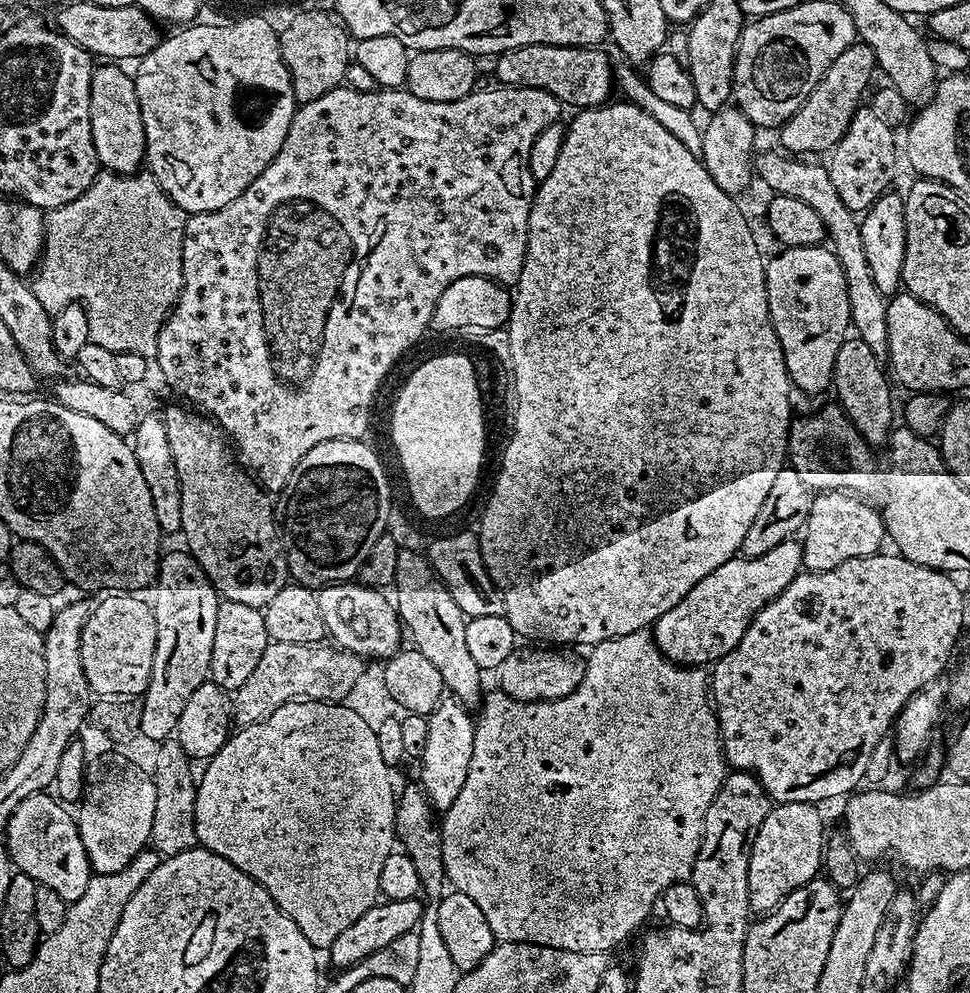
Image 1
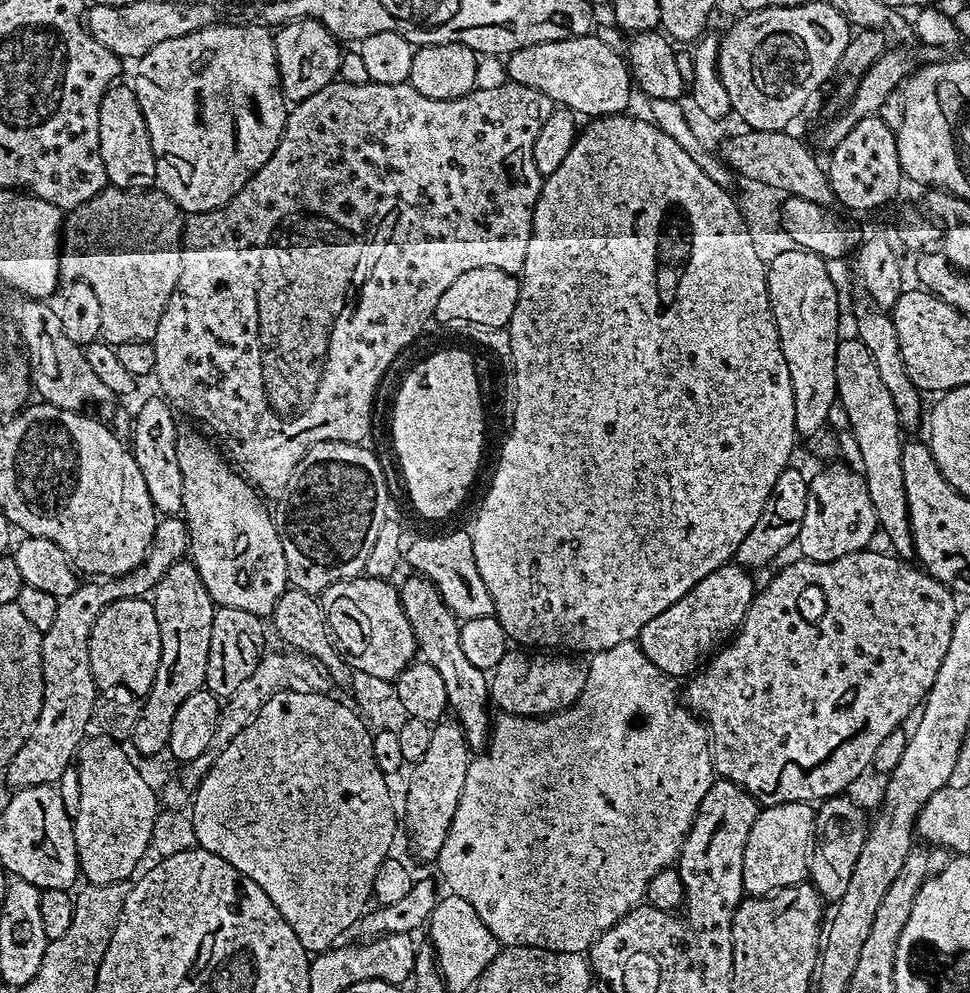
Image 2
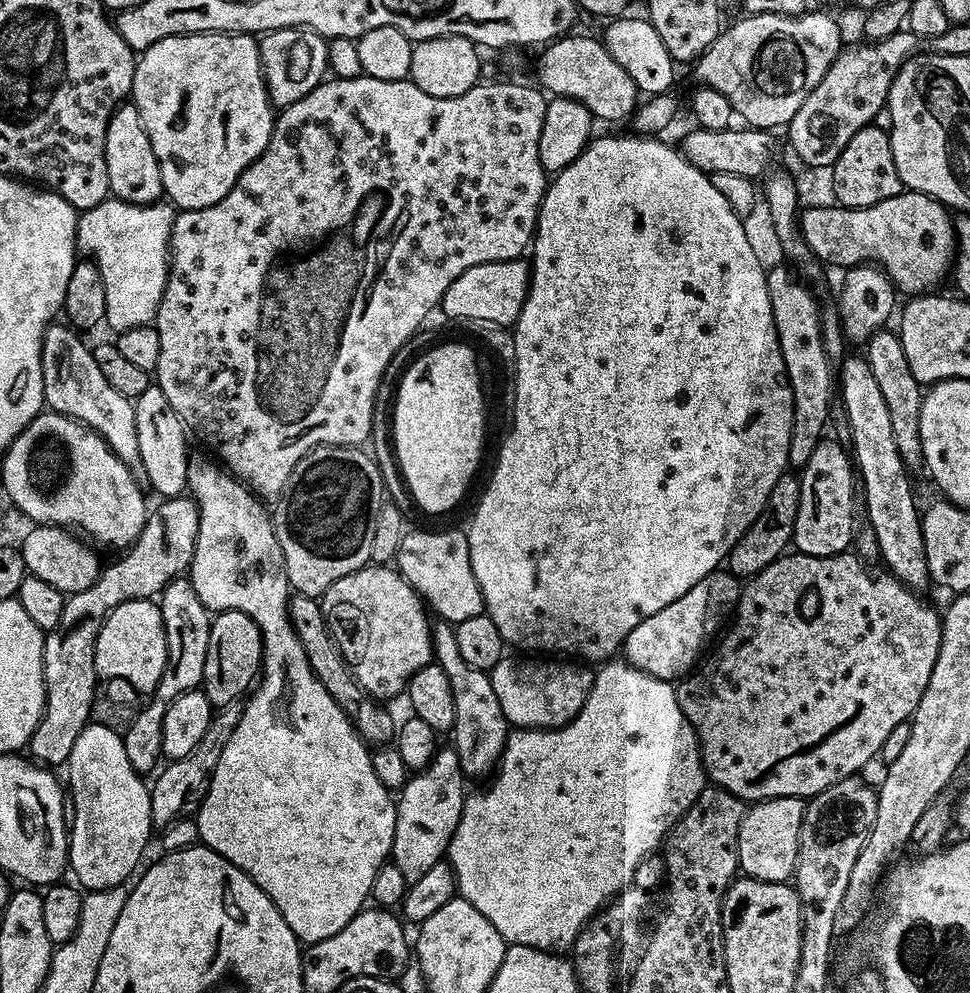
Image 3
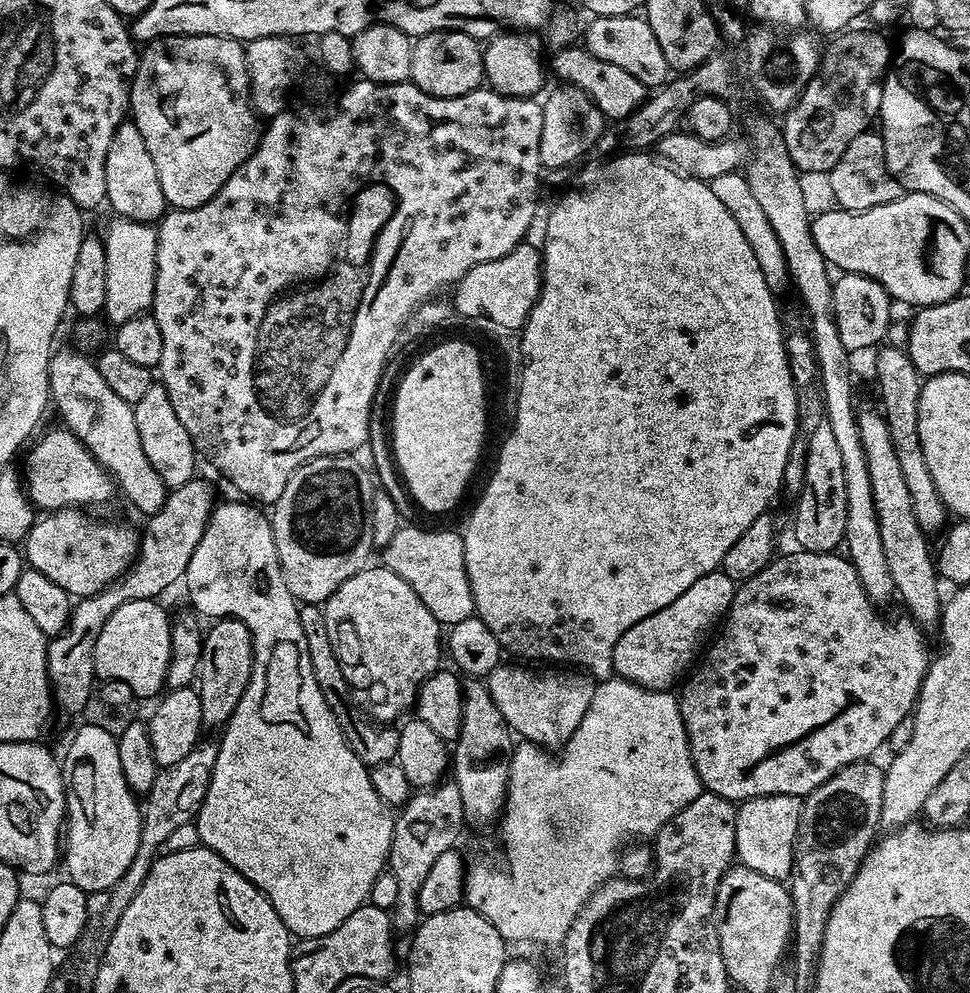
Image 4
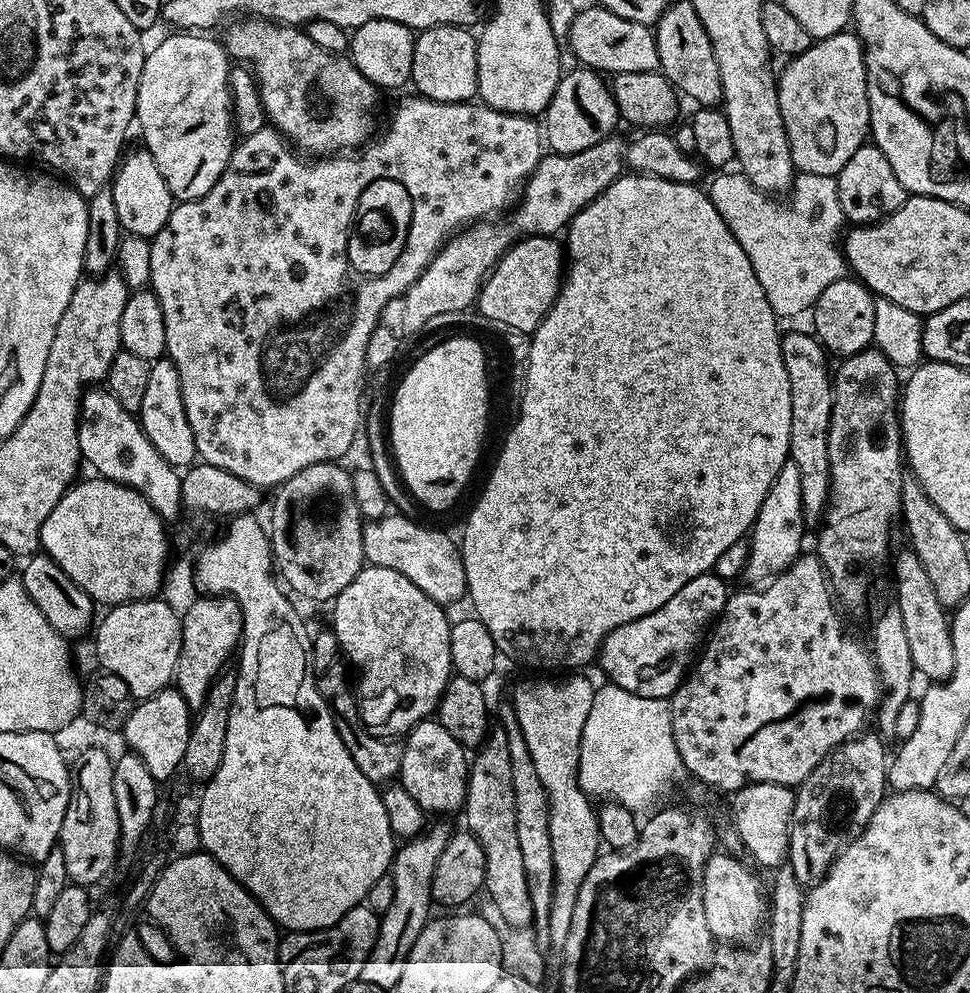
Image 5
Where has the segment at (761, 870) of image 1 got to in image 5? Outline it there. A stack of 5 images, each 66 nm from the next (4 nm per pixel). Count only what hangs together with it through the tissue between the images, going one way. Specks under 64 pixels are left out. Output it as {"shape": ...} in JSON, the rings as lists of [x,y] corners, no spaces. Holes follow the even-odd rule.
{"shape":[[[751,784],[731,793],[732,824],[744,848],[764,868],[775,870],[788,859],[788,839],[792,833],[792,811],[796,794],[781,784]]]}

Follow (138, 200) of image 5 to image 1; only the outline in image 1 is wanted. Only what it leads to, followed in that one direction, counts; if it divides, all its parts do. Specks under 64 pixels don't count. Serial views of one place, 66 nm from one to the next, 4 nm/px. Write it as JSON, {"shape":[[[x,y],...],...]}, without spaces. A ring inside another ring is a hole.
{"shape":[[[104,62],[92,73],[92,101],[90,102],[90,126],[94,134],[94,150],[100,159],[101,169],[117,176],[130,176],[141,171],[146,160],[146,134],[142,122],[142,110],[138,106],[136,82],[131,75],[123,72],[123,67],[112,62]]]}

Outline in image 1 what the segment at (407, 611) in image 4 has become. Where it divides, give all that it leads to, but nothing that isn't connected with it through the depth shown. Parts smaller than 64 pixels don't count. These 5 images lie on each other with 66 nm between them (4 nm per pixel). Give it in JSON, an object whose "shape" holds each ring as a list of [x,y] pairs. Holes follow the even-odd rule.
{"shape":[[[341,582],[329,584],[319,589],[318,595],[325,625],[332,626],[336,620],[335,643],[343,648],[345,652],[353,652],[355,656],[369,658],[368,656],[381,656],[387,658],[401,651],[400,632],[402,636],[402,625],[400,615],[396,612],[396,605],[391,599],[384,597],[385,593],[379,588],[371,587],[363,582]]]}

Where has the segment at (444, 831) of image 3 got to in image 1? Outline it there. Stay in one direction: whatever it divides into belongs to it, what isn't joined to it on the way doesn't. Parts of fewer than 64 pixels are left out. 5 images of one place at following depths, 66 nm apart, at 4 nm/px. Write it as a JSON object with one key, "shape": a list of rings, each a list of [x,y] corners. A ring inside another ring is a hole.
{"shape":[[[455,698],[441,700],[440,705],[427,717],[426,750],[422,750],[422,754],[418,757],[420,764],[418,784],[433,809],[443,814],[450,806],[454,806],[454,798],[458,798],[462,785],[466,782],[466,773],[470,770],[470,757],[474,755],[476,722],[469,709]]]}

